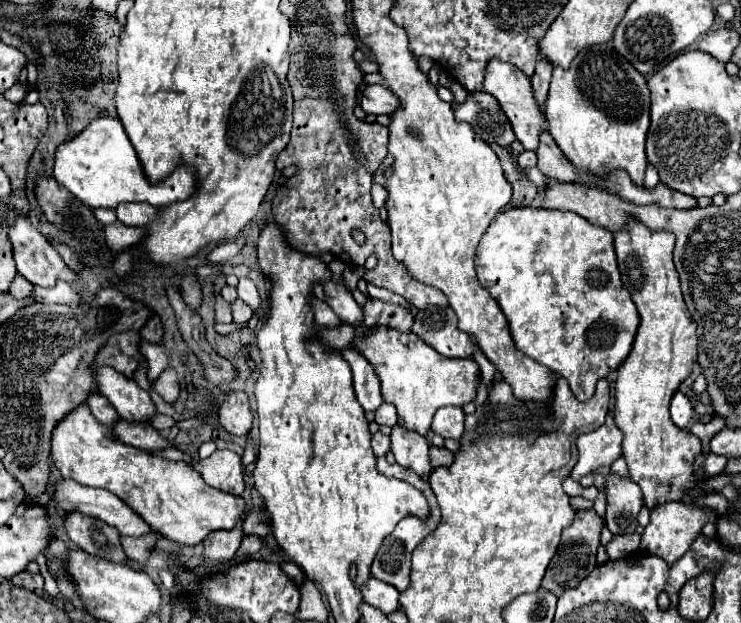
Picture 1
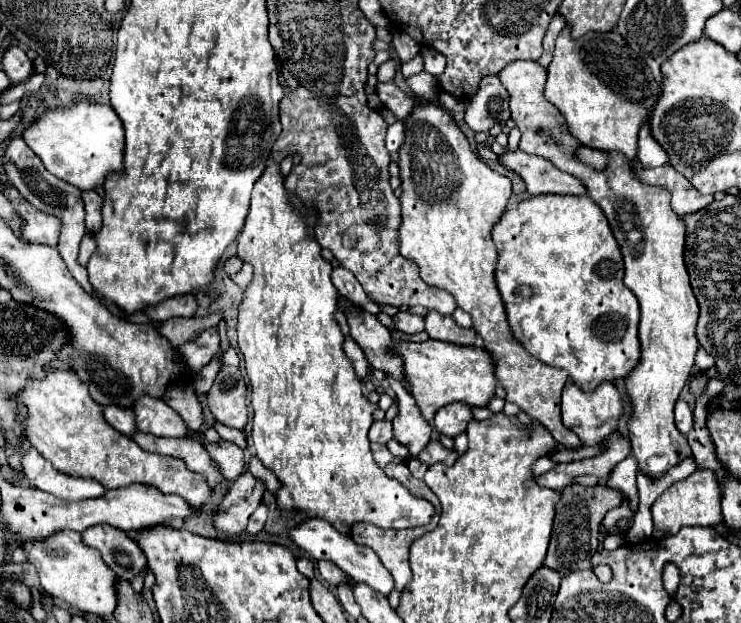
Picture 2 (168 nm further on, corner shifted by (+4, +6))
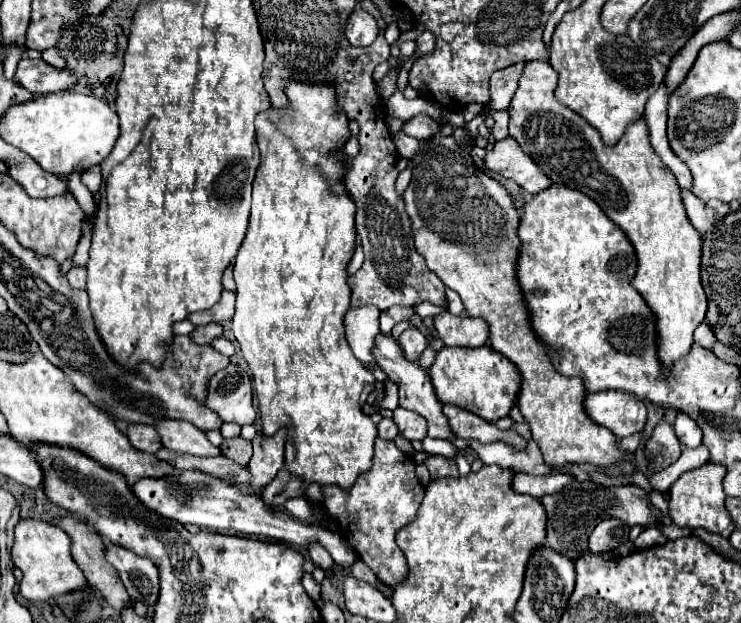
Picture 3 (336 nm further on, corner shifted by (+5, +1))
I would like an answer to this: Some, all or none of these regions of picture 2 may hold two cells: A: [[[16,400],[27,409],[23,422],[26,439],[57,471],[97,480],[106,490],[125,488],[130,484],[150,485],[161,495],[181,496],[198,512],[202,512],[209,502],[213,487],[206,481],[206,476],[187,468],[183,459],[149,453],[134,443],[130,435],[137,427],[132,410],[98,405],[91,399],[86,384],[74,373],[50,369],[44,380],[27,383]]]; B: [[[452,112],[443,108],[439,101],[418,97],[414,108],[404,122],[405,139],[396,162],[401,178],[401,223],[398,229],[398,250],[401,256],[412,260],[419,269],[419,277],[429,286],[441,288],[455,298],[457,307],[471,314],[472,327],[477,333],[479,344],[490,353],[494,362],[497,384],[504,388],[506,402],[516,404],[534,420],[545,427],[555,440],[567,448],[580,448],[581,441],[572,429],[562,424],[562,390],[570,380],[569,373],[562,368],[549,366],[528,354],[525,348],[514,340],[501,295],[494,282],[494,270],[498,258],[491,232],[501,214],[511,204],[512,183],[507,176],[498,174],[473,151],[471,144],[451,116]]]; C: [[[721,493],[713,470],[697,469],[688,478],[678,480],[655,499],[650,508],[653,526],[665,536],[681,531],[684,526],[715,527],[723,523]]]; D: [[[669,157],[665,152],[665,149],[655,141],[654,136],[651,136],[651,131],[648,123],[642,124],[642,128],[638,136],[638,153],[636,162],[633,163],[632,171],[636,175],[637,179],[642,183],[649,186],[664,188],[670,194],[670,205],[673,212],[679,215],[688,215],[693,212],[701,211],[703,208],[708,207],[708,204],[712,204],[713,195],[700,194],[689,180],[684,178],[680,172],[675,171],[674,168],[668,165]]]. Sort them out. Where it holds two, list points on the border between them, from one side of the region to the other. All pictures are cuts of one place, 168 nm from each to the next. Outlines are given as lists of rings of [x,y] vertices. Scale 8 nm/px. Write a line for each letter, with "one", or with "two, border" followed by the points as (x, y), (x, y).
A: two, border (103, 407), (102, 416), (104, 419), (112, 427), (129, 436)
B: one
C: one
D: two, border (636, 161), (643, 168), (667, 165)

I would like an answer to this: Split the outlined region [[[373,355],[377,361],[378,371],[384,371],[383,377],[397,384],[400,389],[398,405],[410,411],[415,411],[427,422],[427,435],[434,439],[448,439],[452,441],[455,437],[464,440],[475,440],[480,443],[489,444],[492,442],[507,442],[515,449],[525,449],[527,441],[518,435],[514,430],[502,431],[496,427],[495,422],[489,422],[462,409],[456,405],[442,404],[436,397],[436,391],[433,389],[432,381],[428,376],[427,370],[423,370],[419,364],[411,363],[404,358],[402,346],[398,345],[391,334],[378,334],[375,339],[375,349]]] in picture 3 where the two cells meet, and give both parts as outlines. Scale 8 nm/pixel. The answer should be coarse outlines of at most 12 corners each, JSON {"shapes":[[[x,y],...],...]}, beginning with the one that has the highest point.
{"shapes":[[[378,334],[378,371],[400,389],[398,405],[427,422],[427,435],[452,441],[427,370]],[[443,404],[456,438],[485,444],[502,441],[521,450],[527,441],[502,431],[462,407]]]}

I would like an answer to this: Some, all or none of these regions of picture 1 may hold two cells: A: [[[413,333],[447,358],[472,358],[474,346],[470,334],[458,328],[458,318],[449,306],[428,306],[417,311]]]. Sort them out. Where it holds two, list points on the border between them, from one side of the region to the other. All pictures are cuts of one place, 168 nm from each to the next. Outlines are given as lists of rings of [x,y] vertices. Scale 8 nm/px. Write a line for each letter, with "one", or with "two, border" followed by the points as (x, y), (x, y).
A: one

